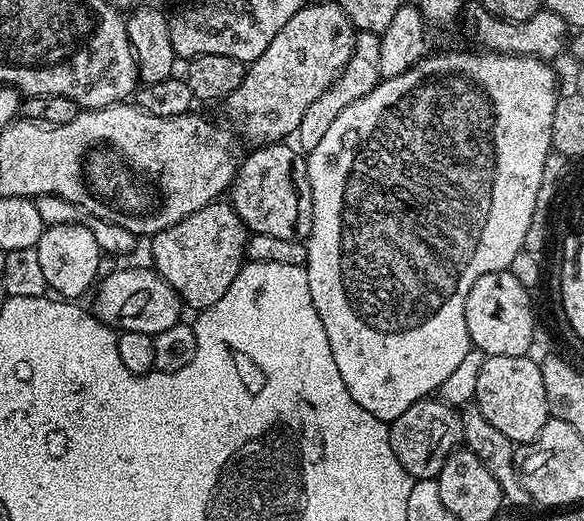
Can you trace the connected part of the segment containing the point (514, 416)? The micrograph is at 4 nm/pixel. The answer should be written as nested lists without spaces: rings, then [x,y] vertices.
[[[529,355],[486,356],[473,396],[475,408],[483,411],[483,419],[488,419],[498,431],[503,431],[503,435],[507,435],[507,439],[521,447],[541,436],[543,427],[551,420],[547,387],[543,387],[541,366],[531,358]]]

